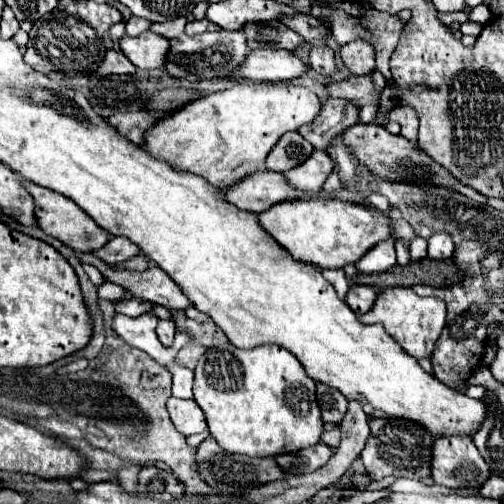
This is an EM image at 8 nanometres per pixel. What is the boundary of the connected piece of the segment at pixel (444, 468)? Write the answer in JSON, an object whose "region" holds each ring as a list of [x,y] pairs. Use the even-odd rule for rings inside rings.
{"region":[[[471,435],[439,437],[433,443],[431,477],[435,483],[447,489],[479,491],[489,479],[489,473]]]}

